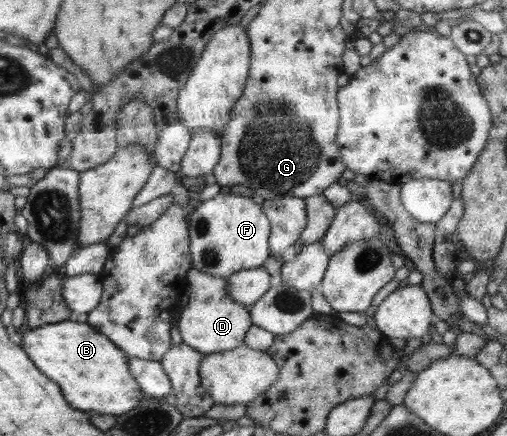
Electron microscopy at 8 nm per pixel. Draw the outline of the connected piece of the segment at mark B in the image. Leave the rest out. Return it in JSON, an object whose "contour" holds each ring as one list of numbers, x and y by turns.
{"contour":[[66,320,30,328,23,332,21,344,34,364,39,364,51,380,63,384,67,400,79,410,119,416,134,410,141,402,140,385,130,372,129,358,110,337,90,324]]}

